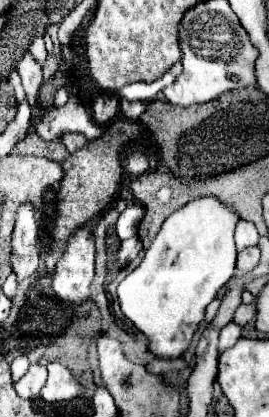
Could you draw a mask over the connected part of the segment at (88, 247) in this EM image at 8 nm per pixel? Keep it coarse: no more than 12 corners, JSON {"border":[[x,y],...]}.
{"border":[[86,226],[70,236],[52,276],[58,298],[90,298],[96,250]]}

